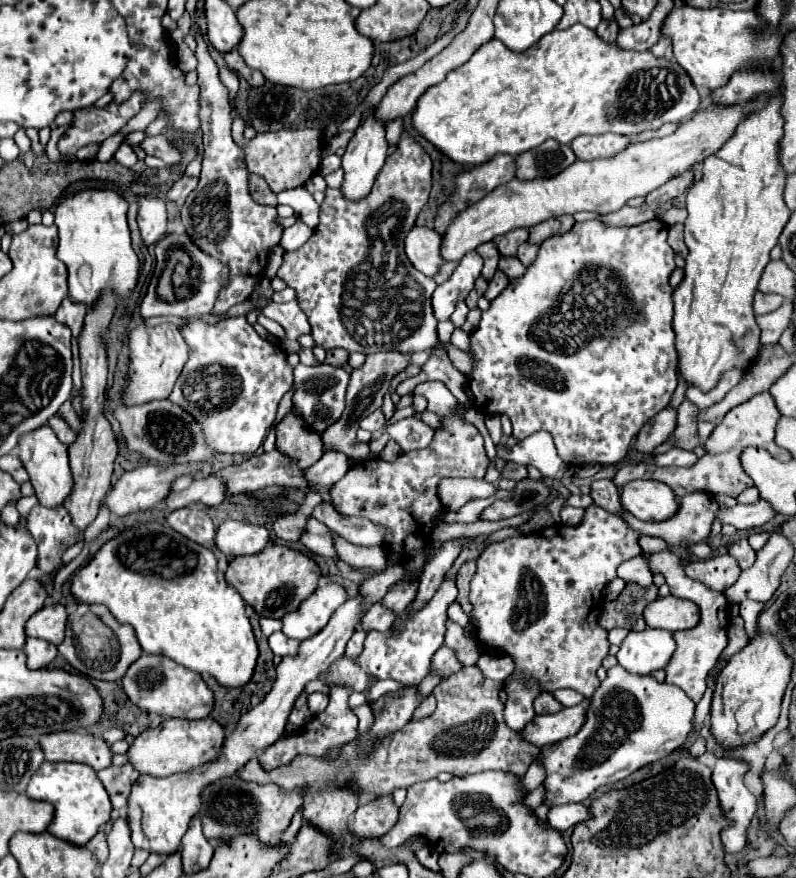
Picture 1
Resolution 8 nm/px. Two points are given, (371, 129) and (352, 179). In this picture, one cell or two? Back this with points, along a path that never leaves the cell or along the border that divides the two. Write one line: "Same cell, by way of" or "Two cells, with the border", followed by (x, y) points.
Same cell, by way of (360, 161)

